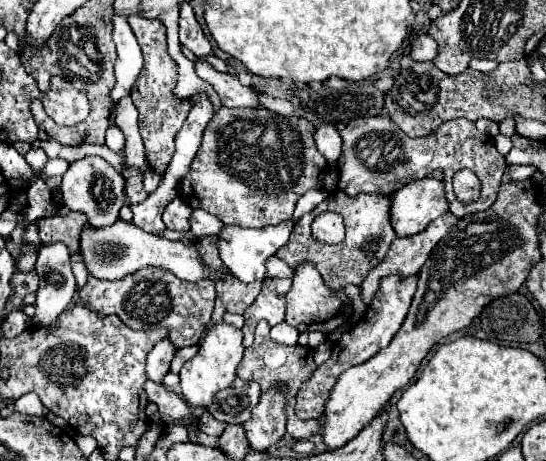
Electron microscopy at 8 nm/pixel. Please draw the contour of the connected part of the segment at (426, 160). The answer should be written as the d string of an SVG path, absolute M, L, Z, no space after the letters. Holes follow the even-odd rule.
M387 115L359 117L359 119L353 119L341 131L341 137L343 137L343 153L337 163L339 165L339 189L351 197L359 193L391 195L403 185L415 179L429 177L433 171L439 169L445 173L449 211L457 217L463 217L467 213L489 209L495 203L501 179L507 169L505 157L495 149L493 137L477 131L475 123L467 119L445 121L435 133L429 133L427 137L421 137L421 139L411 139ZM459 169L471 169L479 177L483 187L481 187L481 197L477 203L463 205L461 201L457 201L451 181Z

